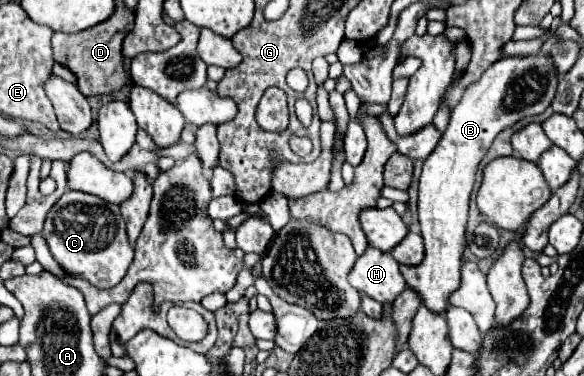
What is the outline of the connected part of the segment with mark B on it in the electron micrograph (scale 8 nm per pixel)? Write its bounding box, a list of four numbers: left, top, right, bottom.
[400,56,558,314]

